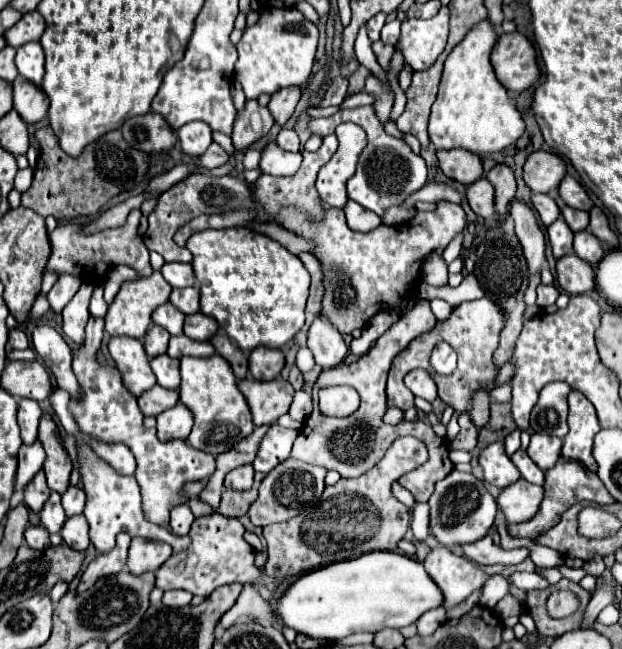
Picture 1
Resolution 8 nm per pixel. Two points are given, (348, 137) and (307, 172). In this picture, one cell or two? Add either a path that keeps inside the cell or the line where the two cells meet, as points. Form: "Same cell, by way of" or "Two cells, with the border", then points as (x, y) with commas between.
Two cells, with the border (323, 207), (315, 187), (315, 181), (321, 167), (326, 165), (337, 152), (338, 139), (334, 134)

